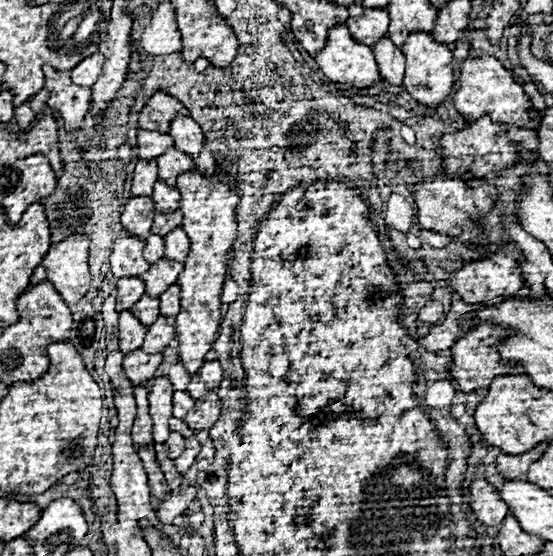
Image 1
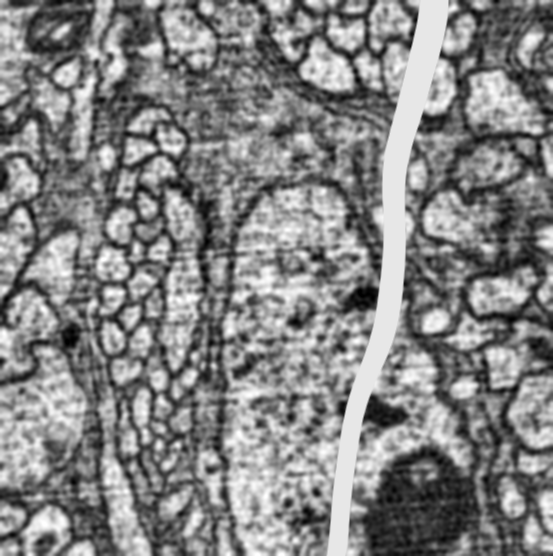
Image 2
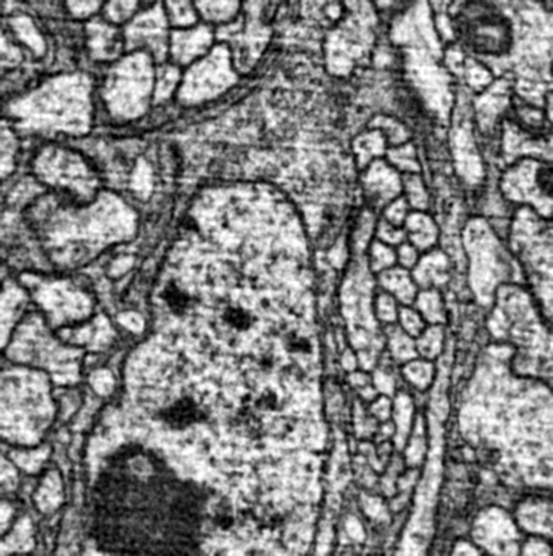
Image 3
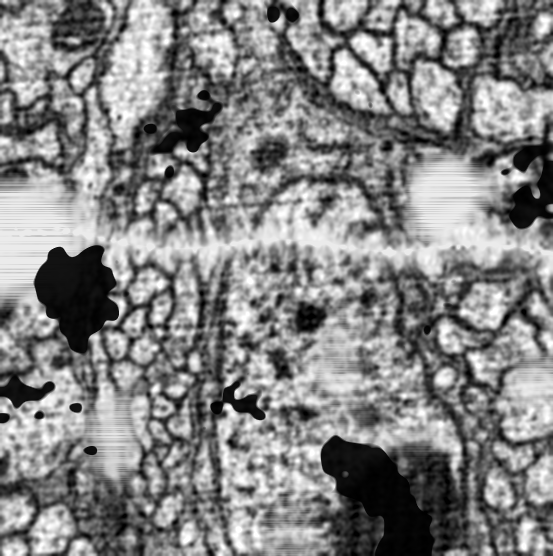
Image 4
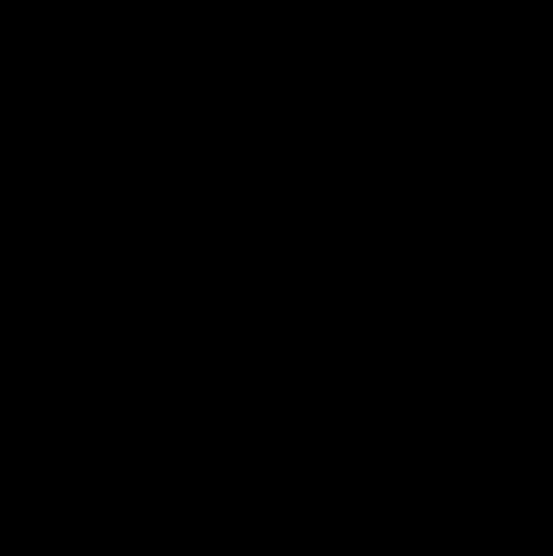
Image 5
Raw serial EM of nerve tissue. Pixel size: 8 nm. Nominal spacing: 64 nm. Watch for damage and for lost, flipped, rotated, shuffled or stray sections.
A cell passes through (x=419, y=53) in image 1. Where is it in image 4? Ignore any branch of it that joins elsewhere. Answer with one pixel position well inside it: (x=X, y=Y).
(x=438, y=100)

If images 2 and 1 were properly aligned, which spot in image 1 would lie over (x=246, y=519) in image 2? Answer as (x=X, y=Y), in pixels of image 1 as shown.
(x=245, y=526)

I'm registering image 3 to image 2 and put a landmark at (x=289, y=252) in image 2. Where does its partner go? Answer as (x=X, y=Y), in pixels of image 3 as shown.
(x=252, y=254)

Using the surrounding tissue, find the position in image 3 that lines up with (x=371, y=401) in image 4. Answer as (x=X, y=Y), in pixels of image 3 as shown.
(x=173, y=402)

